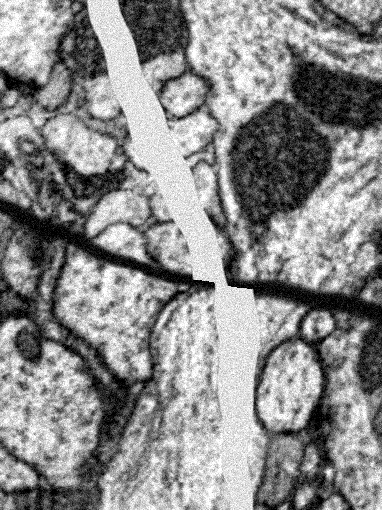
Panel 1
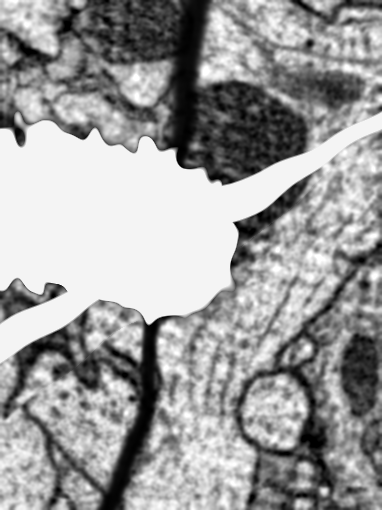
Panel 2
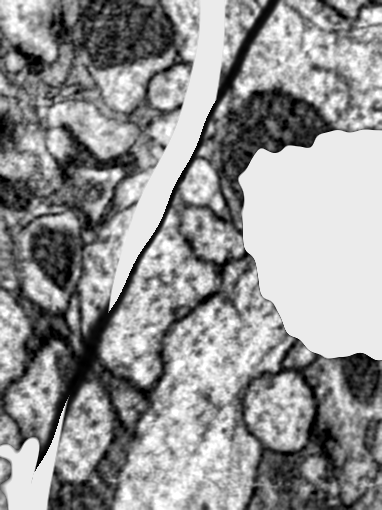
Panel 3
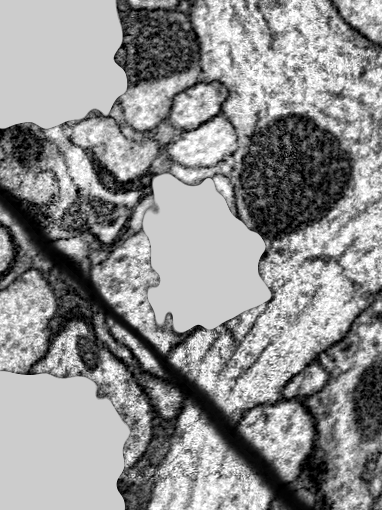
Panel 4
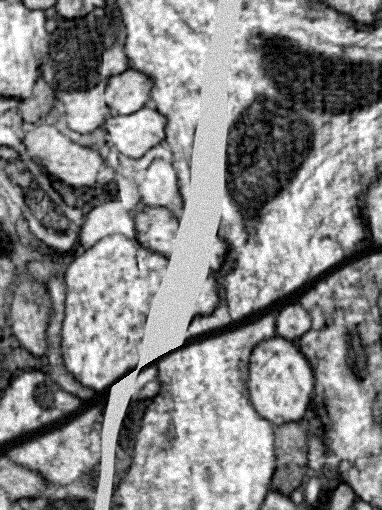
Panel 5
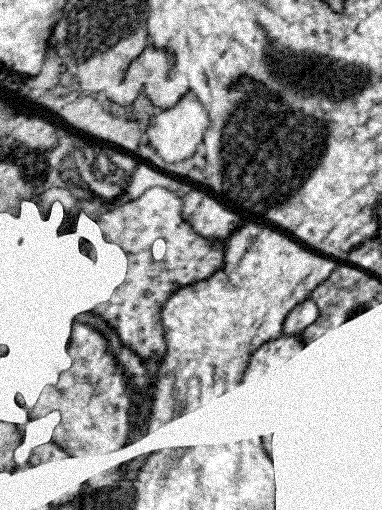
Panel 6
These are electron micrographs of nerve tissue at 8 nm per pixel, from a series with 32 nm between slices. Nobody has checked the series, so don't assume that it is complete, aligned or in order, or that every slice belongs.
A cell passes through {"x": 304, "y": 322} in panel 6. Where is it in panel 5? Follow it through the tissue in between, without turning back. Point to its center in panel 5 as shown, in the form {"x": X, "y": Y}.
{"x": 292, "y": 322}

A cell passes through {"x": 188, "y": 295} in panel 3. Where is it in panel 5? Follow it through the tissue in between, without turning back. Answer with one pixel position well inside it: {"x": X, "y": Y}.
{"x": 111, "y": 314}

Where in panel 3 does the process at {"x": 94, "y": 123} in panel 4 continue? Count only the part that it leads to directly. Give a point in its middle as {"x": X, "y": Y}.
{"x": 107, "y": 140}

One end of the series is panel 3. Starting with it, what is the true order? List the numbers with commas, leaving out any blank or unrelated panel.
3, 4, 2, 6, 1, 5

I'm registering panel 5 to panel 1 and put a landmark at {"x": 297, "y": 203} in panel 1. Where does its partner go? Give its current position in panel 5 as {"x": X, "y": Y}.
{"x": 285, "y": 189}

